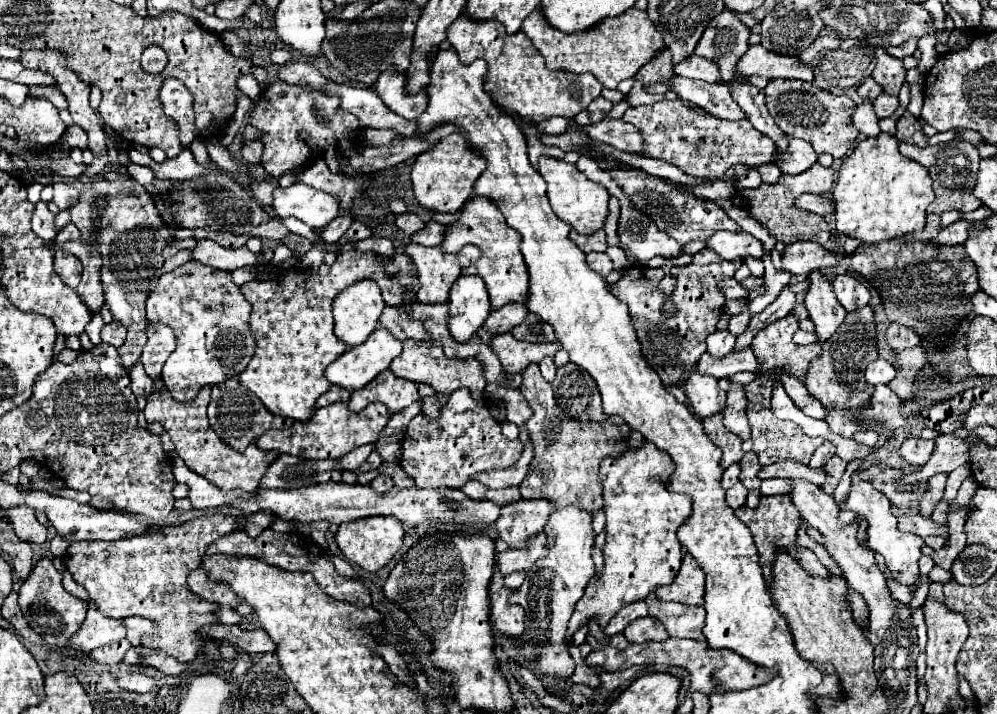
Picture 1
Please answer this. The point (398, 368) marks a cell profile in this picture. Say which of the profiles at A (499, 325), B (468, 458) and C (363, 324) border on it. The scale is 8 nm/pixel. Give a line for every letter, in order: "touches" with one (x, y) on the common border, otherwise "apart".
A: apart
B: touches (469, 390)
C: apart

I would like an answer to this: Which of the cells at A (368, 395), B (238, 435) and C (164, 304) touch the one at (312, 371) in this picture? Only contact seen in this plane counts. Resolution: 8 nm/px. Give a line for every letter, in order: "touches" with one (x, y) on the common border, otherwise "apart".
A: apart
B: touches (261, 401)
C: touches (249, 329)

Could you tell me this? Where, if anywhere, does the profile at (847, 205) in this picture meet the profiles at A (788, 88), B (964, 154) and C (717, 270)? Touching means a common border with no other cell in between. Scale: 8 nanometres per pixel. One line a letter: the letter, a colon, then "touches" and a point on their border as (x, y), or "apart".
A: touches (852, 148)
B: touches (925, 168)
C: apart

